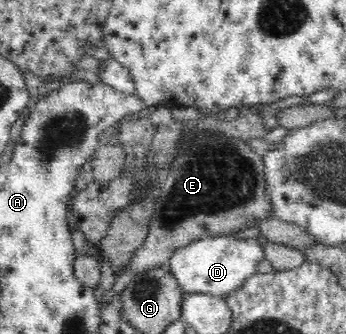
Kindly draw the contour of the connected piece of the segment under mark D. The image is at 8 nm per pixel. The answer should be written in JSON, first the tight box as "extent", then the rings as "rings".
{"extent":[167,235,263,298],"rings":[[[207,235],[199,241],[175,249],[167,267],[183,292],[209,294],[225,298],[227,293],[241,288],[249,275],[257,273],[257,263],[263,259],[261,244],[255,238],[239,240],[224,235]]]}

